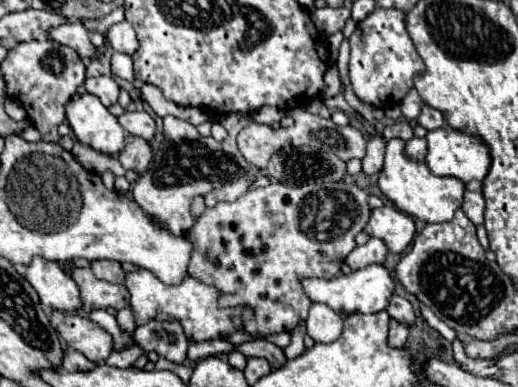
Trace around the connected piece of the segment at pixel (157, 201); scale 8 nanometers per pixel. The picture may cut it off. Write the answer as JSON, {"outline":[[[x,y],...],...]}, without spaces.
{"outline":[[[175,116],[163,118],[163,142],[153,144],[153,162],[145,174],[141,174],[133,186],[135,202],[161,224],[175,234],[185,234],[193,228],[191,202],[197,196],[205,196],[209,190],[221,188],[235,178],[247,174],[249,164],[239,152],[235,138],[227,136],[223,142],[215,138],[203,138],[195,126]]]}

